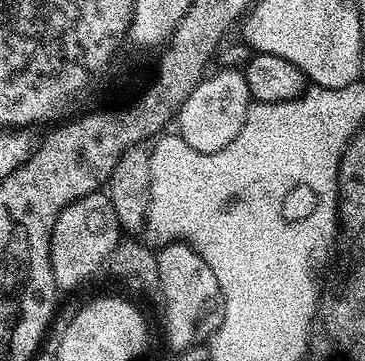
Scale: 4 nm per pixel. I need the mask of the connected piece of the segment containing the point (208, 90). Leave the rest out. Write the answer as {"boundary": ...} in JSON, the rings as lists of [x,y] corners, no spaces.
{"boundary":[[[226,68],[215,76],[207,75],[182,104],[176,117],[177,135],[181,136],[183,144],[192,146],[197,152],[224,150],[224,146],[228,146],[228,142],[240,134],[240,126],[244,126],[251,103],[248,82],[241,71],[233,72]]]}

